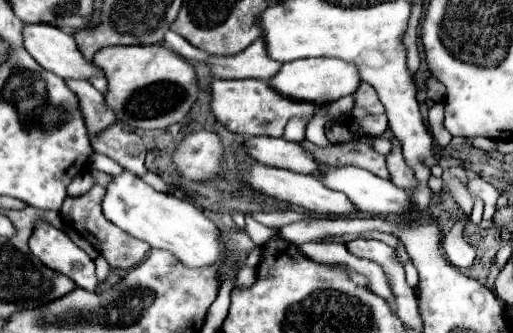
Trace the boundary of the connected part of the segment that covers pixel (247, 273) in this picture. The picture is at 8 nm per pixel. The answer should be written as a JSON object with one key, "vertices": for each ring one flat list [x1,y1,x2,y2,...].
{"vertices":[[243,266,239,269,234,288,247,288,256,279,256,268]]}

